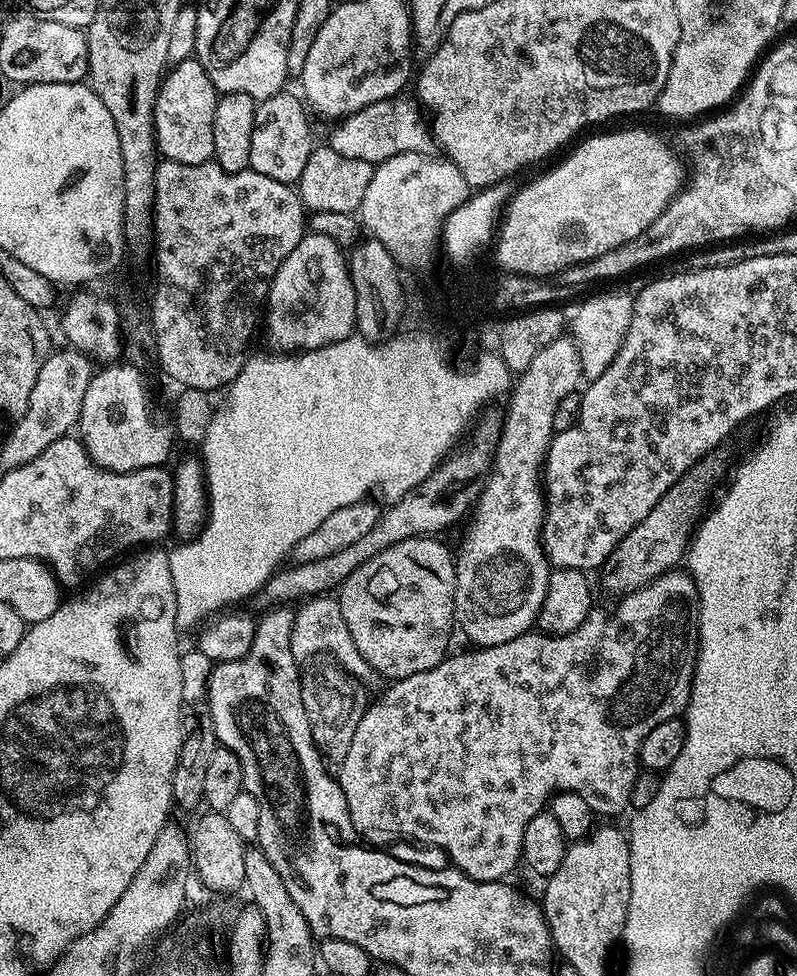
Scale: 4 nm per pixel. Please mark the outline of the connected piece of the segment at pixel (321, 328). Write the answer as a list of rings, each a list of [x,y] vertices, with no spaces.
[[[309,231],[286,254],[268,286],[266,324],[268,340],[280,354],[318,350],[353,335],[356,327],[356,291],[348,273],[345,249]]]

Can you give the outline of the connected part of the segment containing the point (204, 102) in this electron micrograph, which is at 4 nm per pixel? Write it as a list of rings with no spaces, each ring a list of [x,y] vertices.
[[[195,58],[183,60],[181,64],[172,64],[161,79],[160,91],[156,93],[156,105],[152,111],[152,121],[156,127],[156,147],[165,160],[182,162],[186,166],[207,164],[214,157],[214,110],[218,93],[210,82],[206,70]]]

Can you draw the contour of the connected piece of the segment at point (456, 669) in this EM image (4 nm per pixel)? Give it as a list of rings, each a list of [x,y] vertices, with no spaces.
[[[684,570],[663,572],[645,588],[627,592],[613,604],[616,605],[612,612],[603,612],[600,606],[593,607],[586,622],[565,636],[545,636],[539,630],[529,630],[505,644],[476,648],[462,656],[449,655],[438,666],[422,670],[422,674],[410,674],[410,678],[389,683],[388,693],[377,704],[376,701],[371,703],[362,714],[362,722],[358,722],[358,730],[354,730],[354,742],[350,742],[350,750],[346,750],[346,758],[338,766],[342,794],[346,794],[350,822],[357,833],[361,837],[397,836],[400,840],[417,840],[420,844],[441,848],[452,859],[449,861],[471,880],[503,881],[515,870],[516,863],[521,863],[522,834],[526,830],[526,822],[530,822],[534,814],[545,811],[556,793],[573,792],[586,798],[593,813],[599,815],[601,812],[604,816],[616,816],[625,811],[638,775],[642,738],[646,738],[654,726],[677,719],[688,706],[698,647],[696,583]]]

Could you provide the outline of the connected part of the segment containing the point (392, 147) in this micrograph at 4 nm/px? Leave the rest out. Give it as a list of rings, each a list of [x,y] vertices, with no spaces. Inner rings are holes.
[[[408,94],[391,96],[382,102],[374,102],[362,110],[343,117],[331,127],[332,133],[326,140],[327,147],[338,150],[338,154],[346,158],[364,160],[373,166],[403,152],[431,153],[434,148],[432,133],[422,115],[422,109],[419,103]]]

